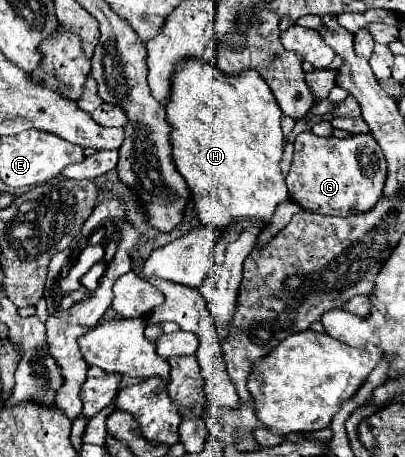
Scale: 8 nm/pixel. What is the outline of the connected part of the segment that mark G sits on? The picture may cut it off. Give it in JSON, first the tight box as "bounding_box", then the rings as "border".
{"bounding_box":[286,132,386,217],"border":[[[302,132],[294,140],[294,160],[286,176],[290,198],[306,212],[348,217],[374,208],[386,182],[386,158],[370,134],[348,138],[320,138]]]}

